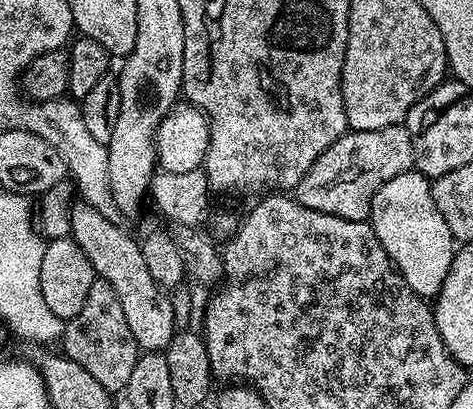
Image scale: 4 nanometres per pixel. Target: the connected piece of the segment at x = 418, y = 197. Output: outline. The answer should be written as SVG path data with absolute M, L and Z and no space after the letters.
M410 171L383 183L383 187L375 191L368 222L379 243L383 243L383 251L387 251L393 266L403 275L407 287L423 299L436 298L453 262L455 242L451 227L447 227L443 215L439 215L439 207L435 207L430 178Z

